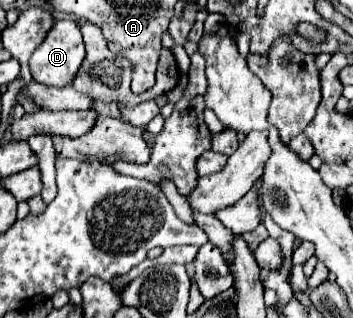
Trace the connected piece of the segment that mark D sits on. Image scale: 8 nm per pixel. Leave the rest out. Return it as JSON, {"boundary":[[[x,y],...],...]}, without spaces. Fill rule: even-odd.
{"boundary":[[[56,21],[52,29],[46,33],[44,41],[36,47],[30,57],[30,71],[34,81],[50,85],[50,87],[66,87],[72,83],[74,73],[78,71],[84,59],[84,43],[80,35],[80,27],[76,21]]]}

